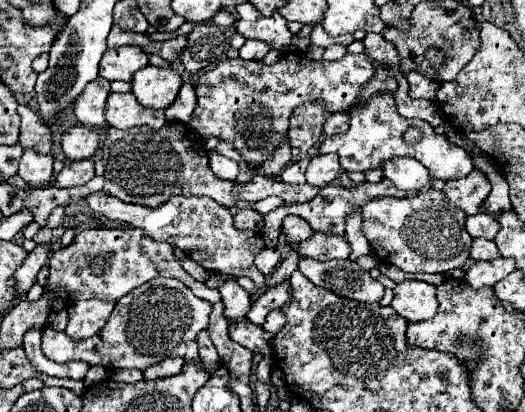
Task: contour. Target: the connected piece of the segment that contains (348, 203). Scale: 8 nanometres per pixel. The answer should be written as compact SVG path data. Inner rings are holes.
M384 178L382 182L378 182L378 184L368 184L368 182L364 182L364 184L354 184L354 186L348 186L348 188L342 186L342 184L332 182L332 184L324 186L324 188L320 188L318 194L316 194L310 202L304 202L304 204L286 204L286 206L278 208L276 212L266 214L266 216L264 216L264 230L262 230L264 242L266 242L266 246L274 246L274 244L276 244L274 234L280 230L280 218L284 218L284 216L288 216L288 214L296 214L296 216L304 218L304 220L312 226L314 232L324 232L324 234L344 236L346 218L348 218L350 214L354 214L356 210L360 210L360 208L362 208L366 202L370 202L372 198L384 198L384 196L406 198L408 192L398 190L398 188L396 188L392 182L388 182L386 178Z

